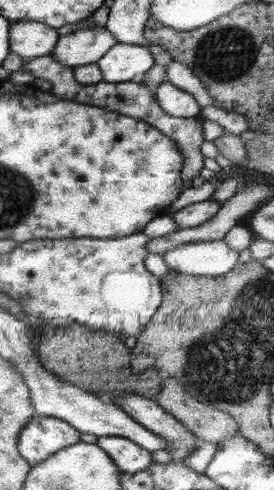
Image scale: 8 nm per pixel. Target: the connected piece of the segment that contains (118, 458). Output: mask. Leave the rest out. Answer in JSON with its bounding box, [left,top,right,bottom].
[95,437,151,473]

